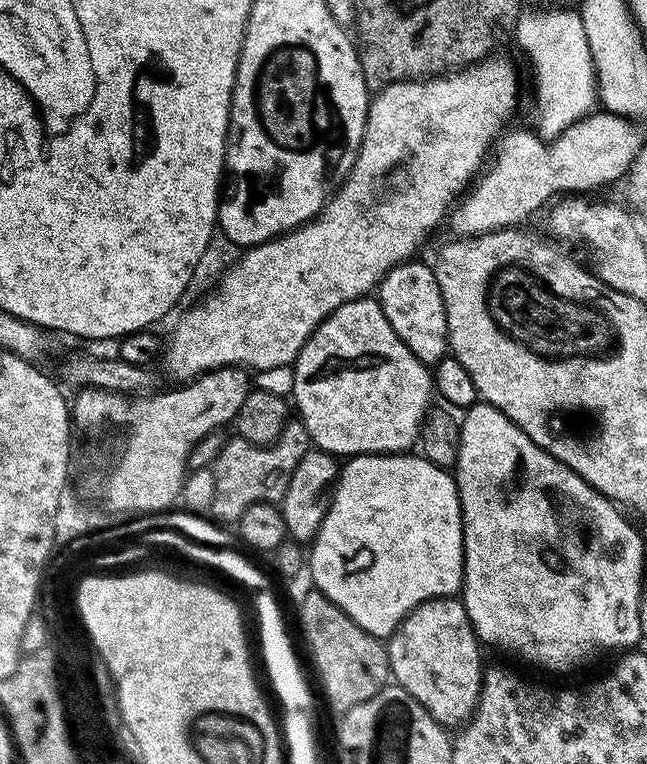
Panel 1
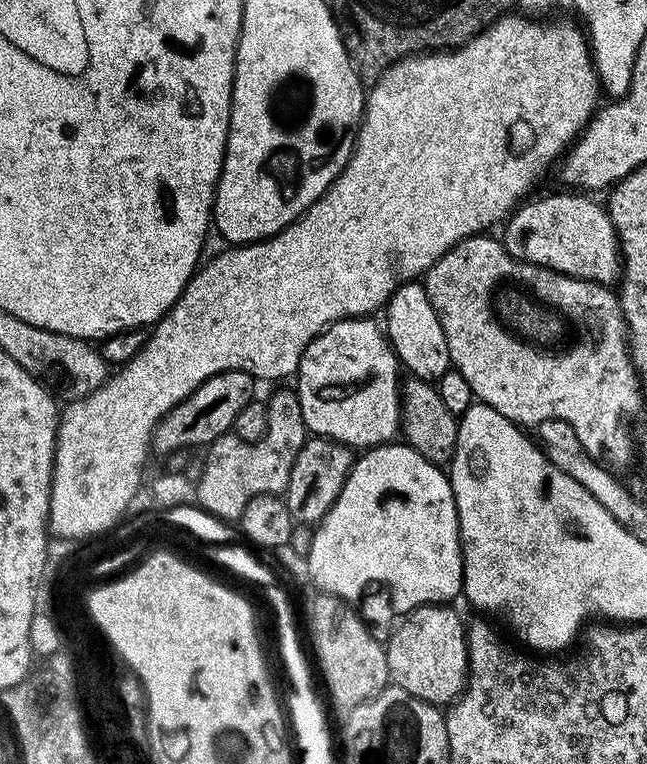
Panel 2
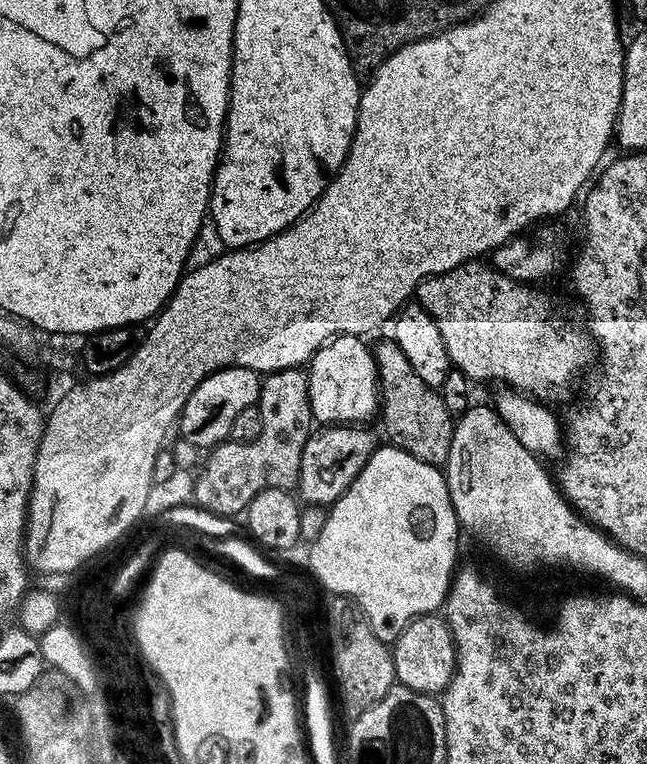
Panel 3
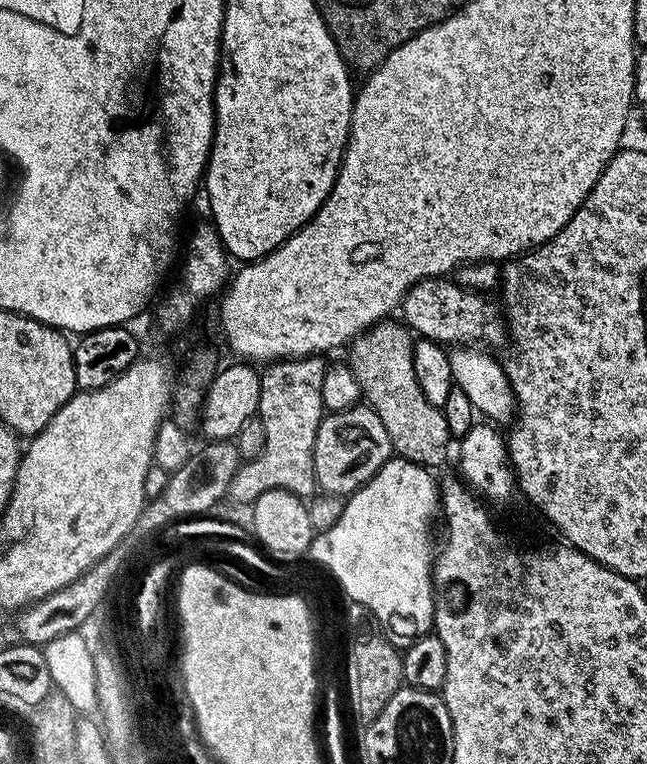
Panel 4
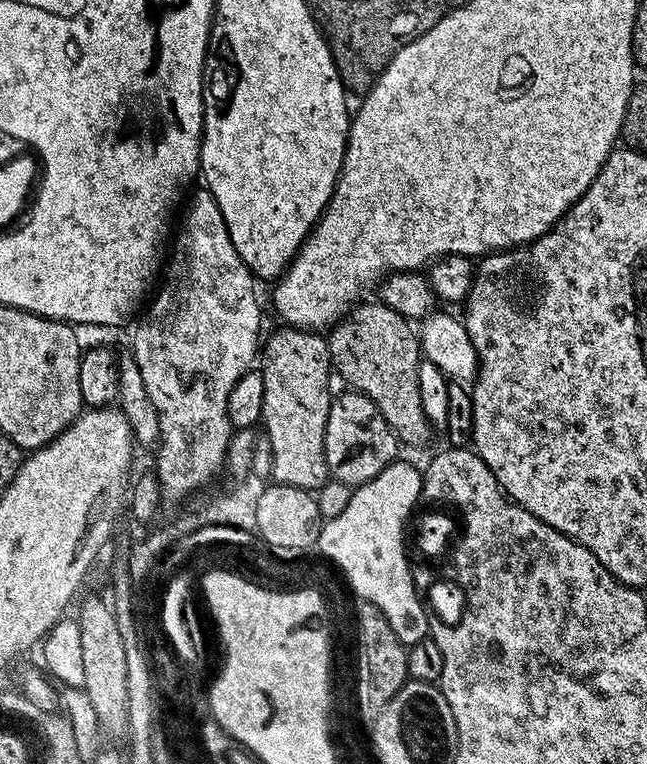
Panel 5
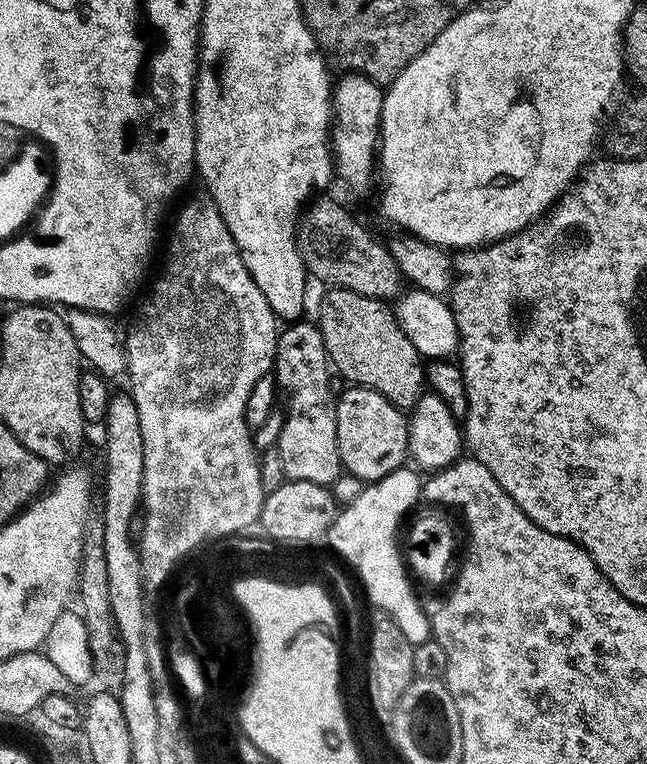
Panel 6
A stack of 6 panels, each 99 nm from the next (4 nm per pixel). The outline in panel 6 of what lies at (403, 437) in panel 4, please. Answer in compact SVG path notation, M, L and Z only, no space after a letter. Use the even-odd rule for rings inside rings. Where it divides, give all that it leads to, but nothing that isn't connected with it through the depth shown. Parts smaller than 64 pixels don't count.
M332 286L325 292L328 293L320 300L318 323L331 367L343 376L349 385L374 390L382 394L382 398L390 401L395 408L413 408L426 388L426 368L422 363L420 351L414 346L414 342L410 342L410 338L406 338L402 326L396 321L395 311L385 301L363 296L354 290Z

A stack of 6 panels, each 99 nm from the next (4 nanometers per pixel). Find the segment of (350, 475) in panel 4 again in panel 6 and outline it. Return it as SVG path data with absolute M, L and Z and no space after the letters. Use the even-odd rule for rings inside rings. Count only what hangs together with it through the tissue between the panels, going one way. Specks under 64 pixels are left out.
M359 386L345 387L344 391L339 393L336 402L336 425L338 426L338 454L341 469L354 474L359 480L365 482L381 480L409 459L408 416L374 390Z

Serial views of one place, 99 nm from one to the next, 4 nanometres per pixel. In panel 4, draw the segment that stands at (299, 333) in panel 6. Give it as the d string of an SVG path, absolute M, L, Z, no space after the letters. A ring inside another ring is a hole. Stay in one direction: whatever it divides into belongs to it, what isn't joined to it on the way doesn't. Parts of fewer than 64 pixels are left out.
M319 355L285 358L269 363L260 372L260 411L262 426L266 426L266 446L253 460L244 460L229 484L227 499L253 504L266 490L286 490L301 498L316 495L314 474L314 438L324 420L322 378L325 361Z

